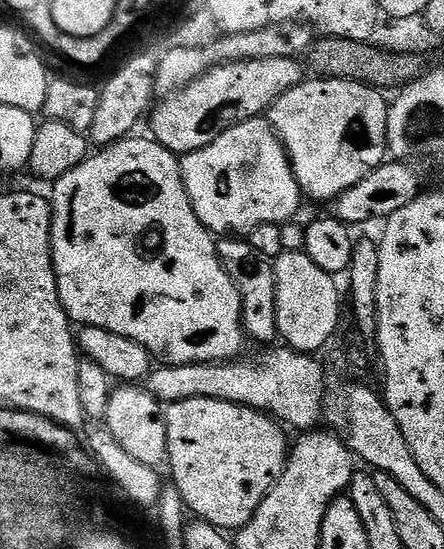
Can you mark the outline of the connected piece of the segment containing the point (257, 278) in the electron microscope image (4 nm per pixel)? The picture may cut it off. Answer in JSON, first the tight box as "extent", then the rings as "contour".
{"extent":[217,236,280,343],"contour":[[[222,236],[217,239],[217,243],[218,259],[222,261],[224,272],[228,272],[228,276],[232,280],[232,284],[236,284],[236,292],[240,292],[240,304],[242,305],[242,329],[245,330],[247,339],[249,339],[251,343],[277,343],[280,337],[277,328],[277,284],[276,276],[274,275],[273,261],[264,257],[260,252],[256,252],[256,248],[252,248],[252,244],[249,242],[249,240],[242,236]]]}

